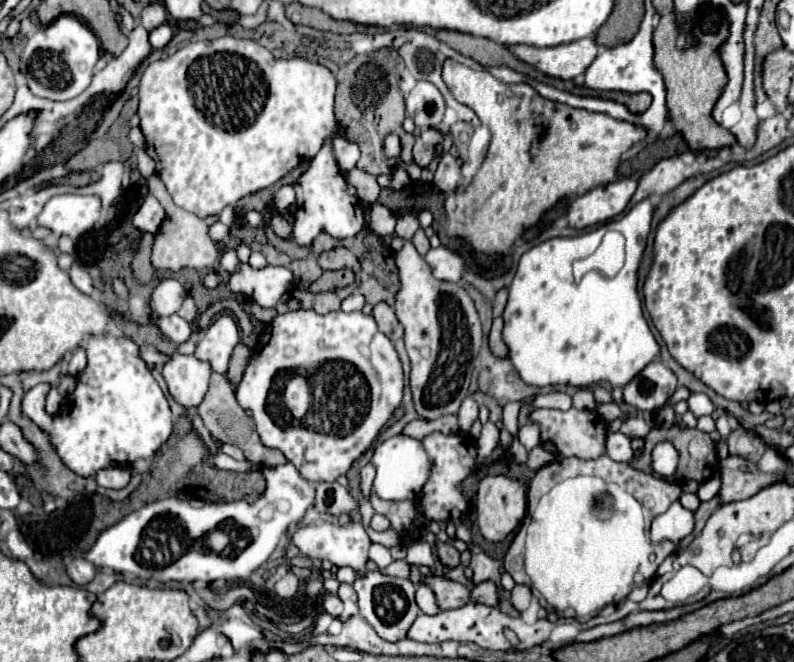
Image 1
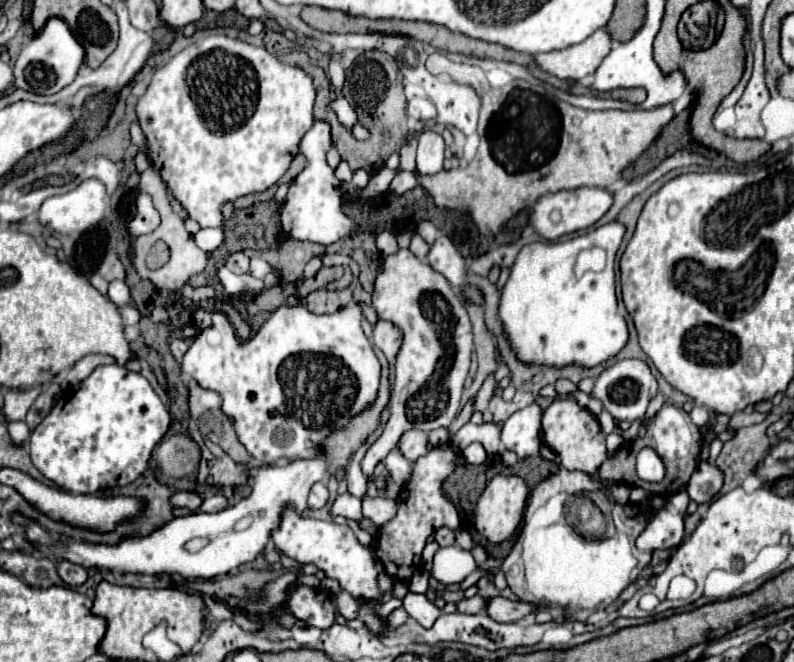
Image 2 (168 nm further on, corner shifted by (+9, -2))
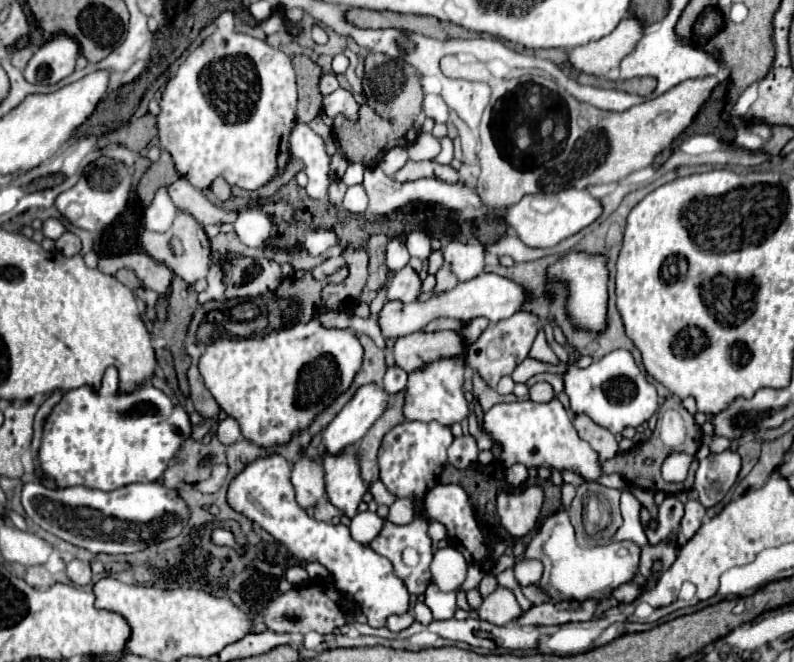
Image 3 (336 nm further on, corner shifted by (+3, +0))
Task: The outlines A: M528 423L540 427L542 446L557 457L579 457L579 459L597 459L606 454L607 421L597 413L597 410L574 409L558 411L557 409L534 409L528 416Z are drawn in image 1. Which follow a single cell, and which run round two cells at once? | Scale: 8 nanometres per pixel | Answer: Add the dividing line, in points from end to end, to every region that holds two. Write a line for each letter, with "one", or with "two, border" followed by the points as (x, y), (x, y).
A: one

